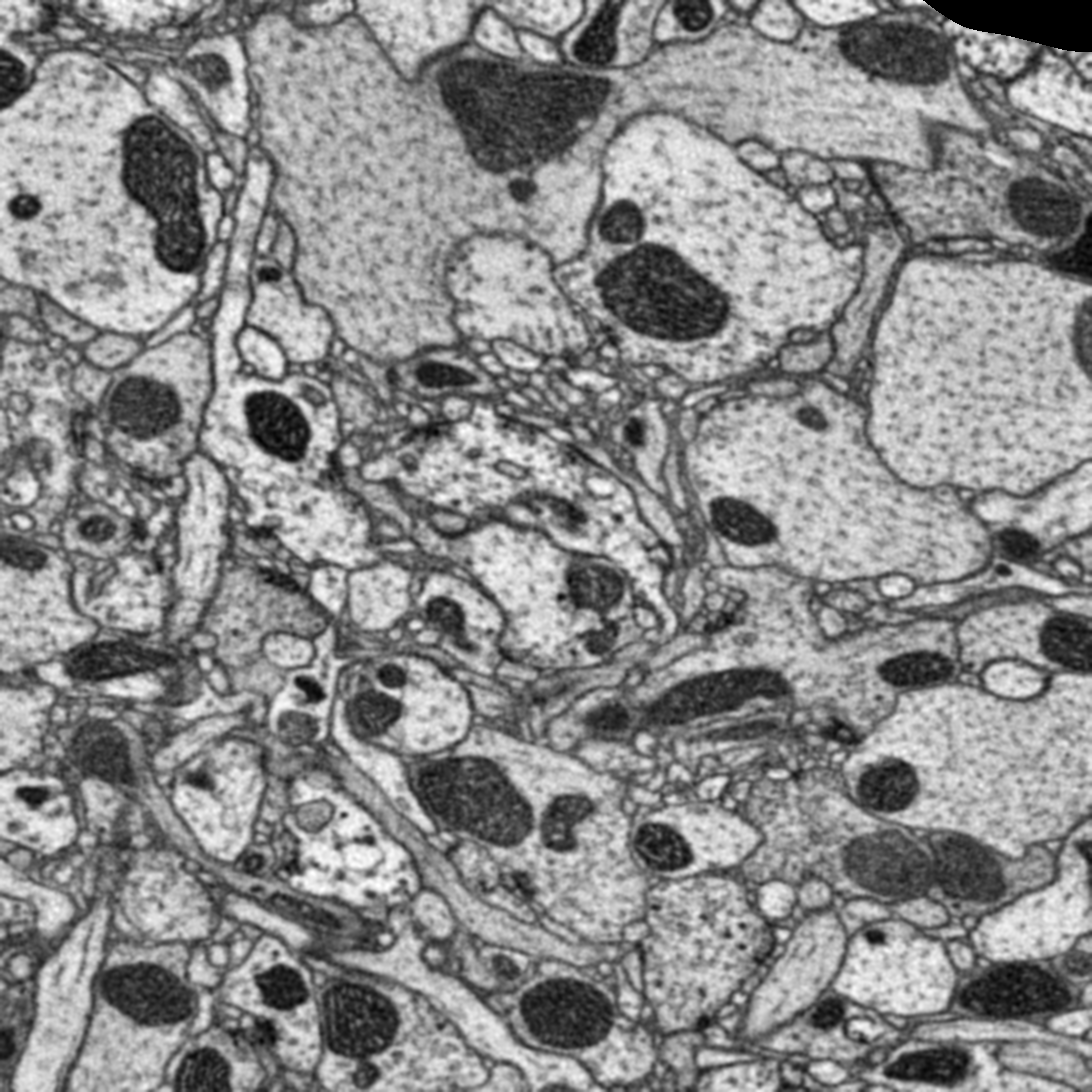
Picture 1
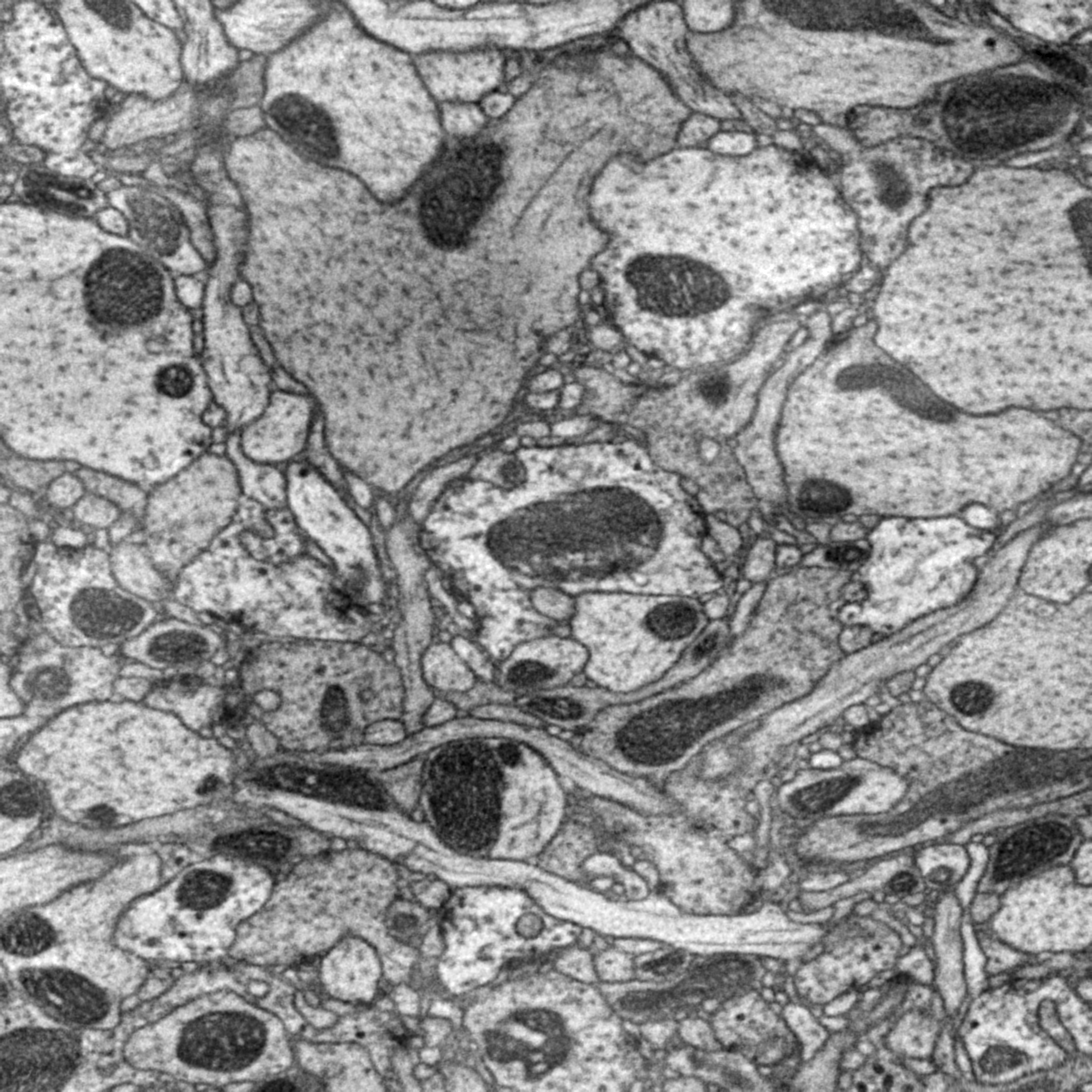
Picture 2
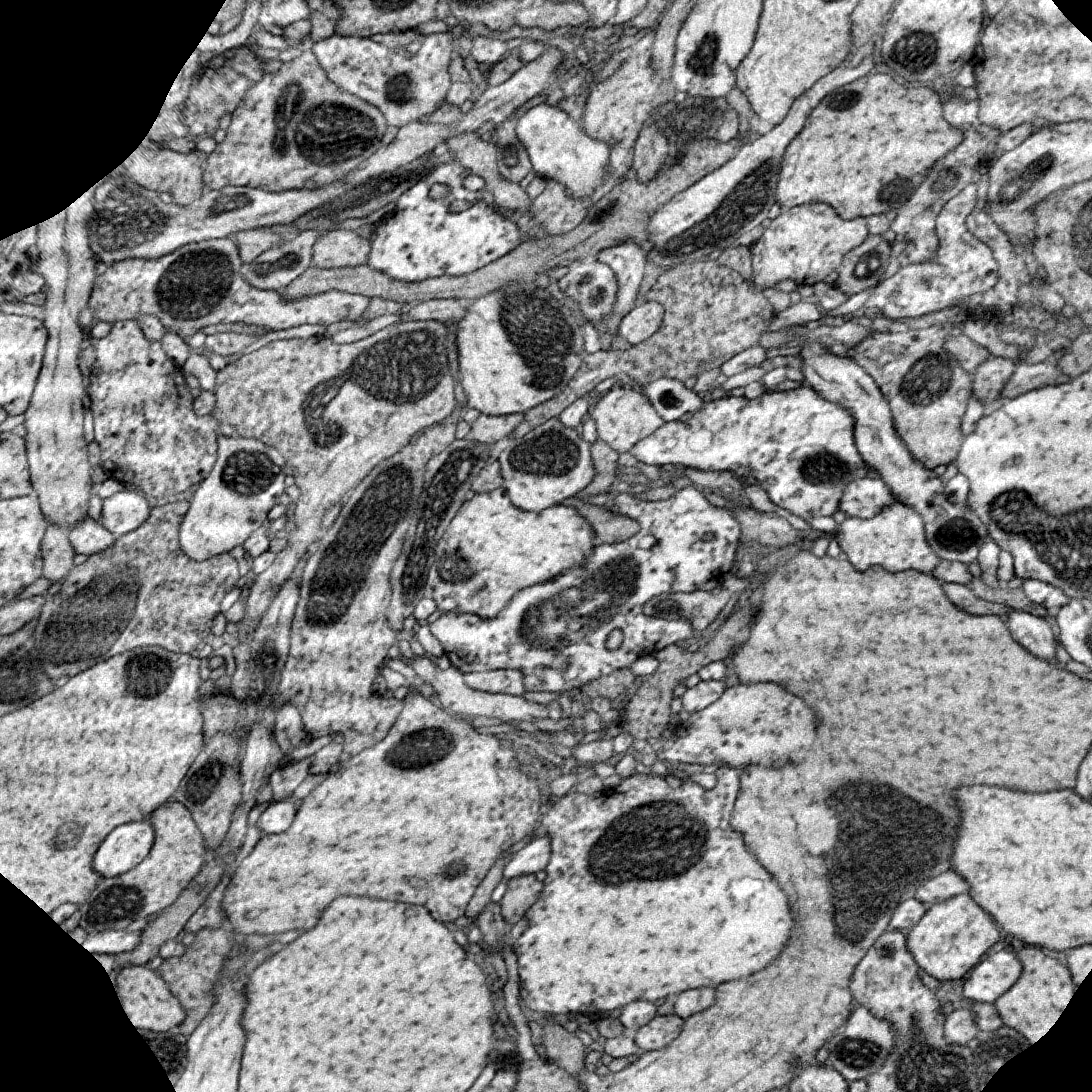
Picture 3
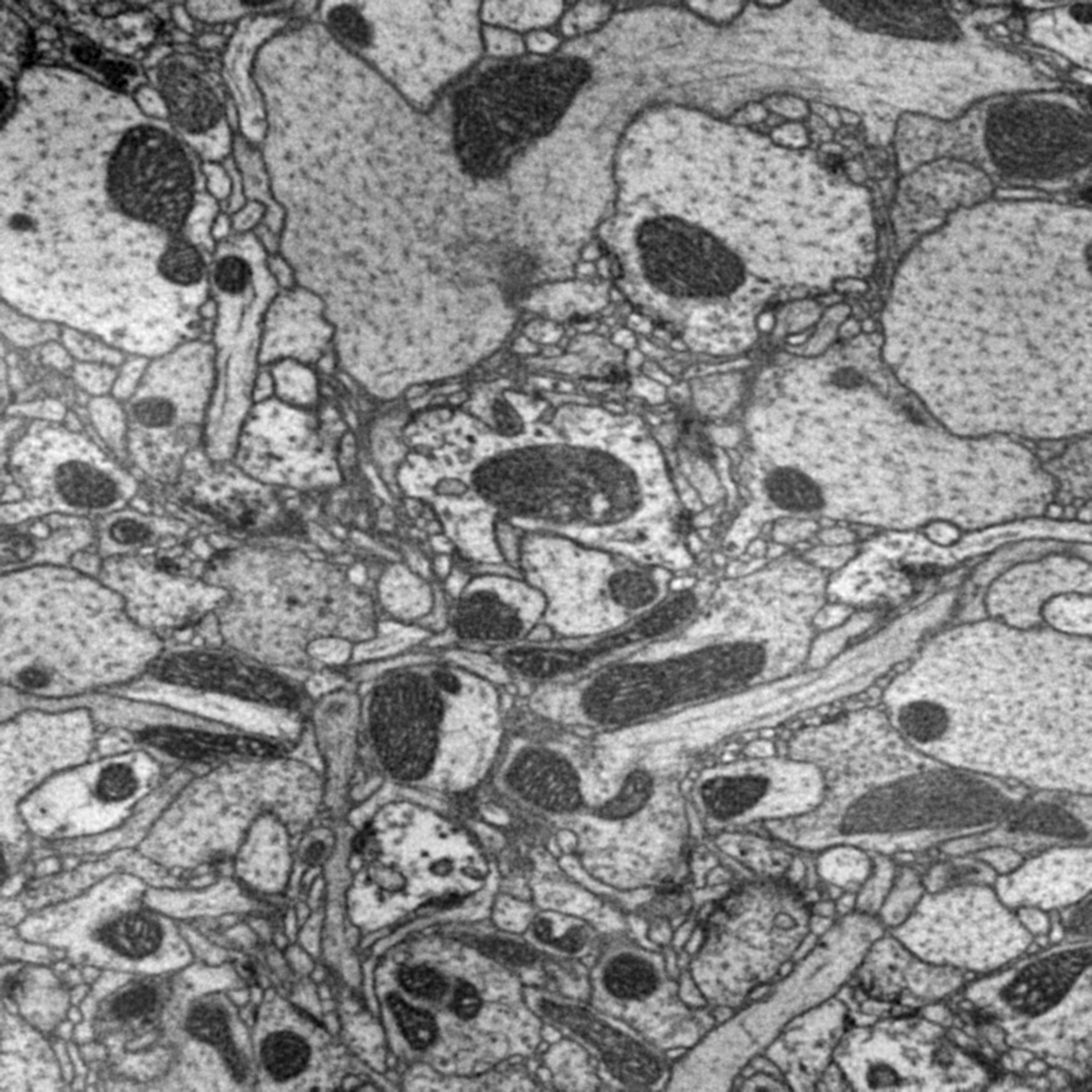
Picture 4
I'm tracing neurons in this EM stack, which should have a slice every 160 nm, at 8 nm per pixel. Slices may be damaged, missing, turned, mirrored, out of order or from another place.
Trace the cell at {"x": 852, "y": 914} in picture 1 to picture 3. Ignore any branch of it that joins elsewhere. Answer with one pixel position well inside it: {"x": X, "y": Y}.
{"x": 58, "y": 552}

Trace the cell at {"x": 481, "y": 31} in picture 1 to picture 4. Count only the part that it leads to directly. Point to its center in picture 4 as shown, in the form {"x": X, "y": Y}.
{"x": 501, "y": 43}

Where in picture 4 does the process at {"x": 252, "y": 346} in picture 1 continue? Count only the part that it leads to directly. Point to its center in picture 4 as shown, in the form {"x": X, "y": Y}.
{"x": 295, "y": 382}

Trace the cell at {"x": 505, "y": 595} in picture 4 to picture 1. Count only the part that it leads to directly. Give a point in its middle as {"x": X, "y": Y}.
{"x": 472, "y": 623}

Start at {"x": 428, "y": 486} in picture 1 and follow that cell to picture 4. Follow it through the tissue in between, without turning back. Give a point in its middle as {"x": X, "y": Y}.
{"x": 586, "y": 464}

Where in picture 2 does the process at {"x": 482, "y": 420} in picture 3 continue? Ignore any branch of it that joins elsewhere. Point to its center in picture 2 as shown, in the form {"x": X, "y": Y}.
{"x": 510, "y": 713}

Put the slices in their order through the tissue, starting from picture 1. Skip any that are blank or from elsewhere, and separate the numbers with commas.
1, 3, 4, 2

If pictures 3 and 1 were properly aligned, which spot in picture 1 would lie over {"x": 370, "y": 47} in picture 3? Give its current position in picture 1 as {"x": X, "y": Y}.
{"x": 273, "y": 1042}

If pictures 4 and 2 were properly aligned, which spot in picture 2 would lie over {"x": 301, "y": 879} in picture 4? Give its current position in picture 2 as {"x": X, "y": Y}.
{"x": 388, "y": 962}

